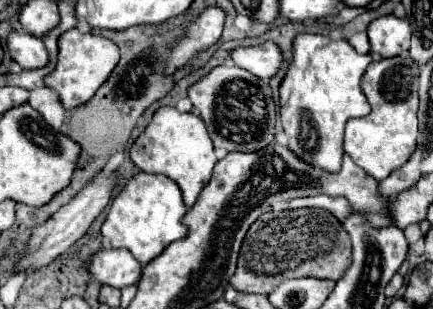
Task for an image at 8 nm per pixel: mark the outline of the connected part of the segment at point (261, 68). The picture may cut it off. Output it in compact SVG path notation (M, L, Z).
M264 41L260 45L242 45L228 53L230 63L254 73L258 79L270 79L282 61L280 49L272 41Z

